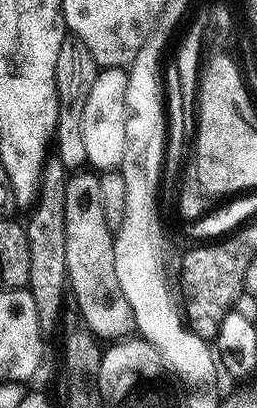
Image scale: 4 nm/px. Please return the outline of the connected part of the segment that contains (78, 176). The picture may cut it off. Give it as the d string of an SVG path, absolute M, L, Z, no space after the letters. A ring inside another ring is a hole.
M91 169L68 174L65 185L65 261L69 295L79 306L82 324L100 341L118 341L135 331L133 309L129 309L129 301L125 301L121 285L117 285L114 244L113 229L105 217L99 175Z

